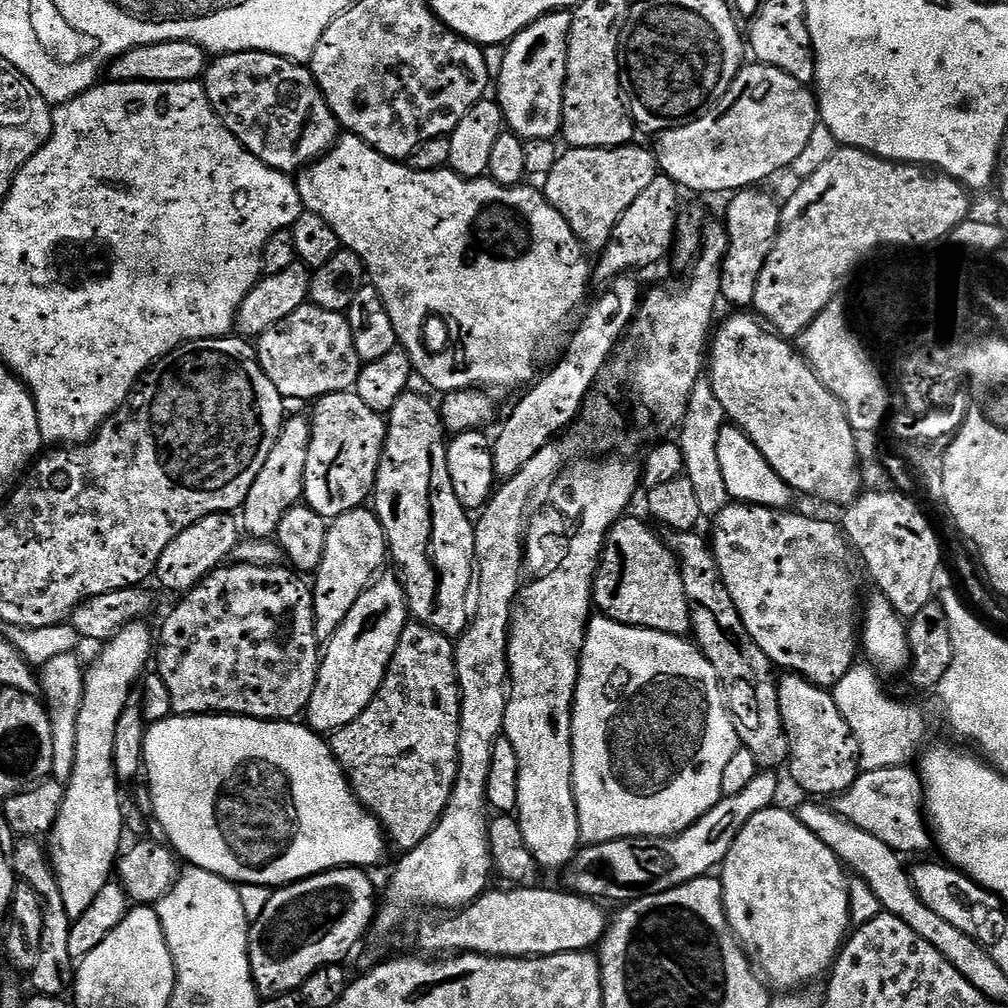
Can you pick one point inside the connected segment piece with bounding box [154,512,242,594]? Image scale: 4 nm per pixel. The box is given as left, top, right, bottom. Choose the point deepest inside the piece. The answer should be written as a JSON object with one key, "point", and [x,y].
{"point":[200,549]}

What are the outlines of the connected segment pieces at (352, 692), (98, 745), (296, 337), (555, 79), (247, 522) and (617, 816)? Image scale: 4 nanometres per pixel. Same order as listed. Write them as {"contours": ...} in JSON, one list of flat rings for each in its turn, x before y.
{"contours":[[[377,575,365,592,360,595,358,602,354,602,350,614,346,614,346,622,338,626,338,630,328,639,323,649,320,669,316,672,314,690,310,694,310,702,306,709,306,717,308,716,309,720,307,723,321,734,334,733,342,726,354,722,354,718,358,718,358,714,362,714,362,710,370,706,374,694,382,686,384,675,390,666,394,650,398,646,398,638,402,638,402,630,405,624,409,623,408,599,403,586,395,575,384,575]],[[133,622,128,624,117,634,113,636,111,640,107,641,103,645,104,648,100,652,100,657,91,665,87,665,84,673,84,697,82,698,82,706,78,710,78,742,74,742,74,770,70,774,70,778,64,784,64,802,62,804,62,810,58,814,58,818,54,822,52,831,48,833,46,837,46,848,50,853,50,859,52,862,52,869,56,872,56,881,58,886,62,890,62,906,66,910,68,919,73,921,78,918,82,918,82,914,86,914,86,909,90,906,90,902,94,902,95,896,98,895,98,890,102,890,102,886,106,886,114,876,114,865,117,863,118,857,121,855,122,847,120,843,123,842,124,836,126,837,126,808,120,805,120,788,122,788,121,781,116,779,116,767,114,766,114,730,118,730,118,718,122,716,122,710,129,697,132,695,132,688,137,687,138,681,145,675,146,669,149,667,150,661,154,656,154,636,148,633,148,628,144,625,144,622]],[[311,302,294,310,290,318,282,318,282,322,270,326,255,341,254,347,266,378,274,382,274,390,288,402,315,402,335,392,353,391,362,367,347,315,322,310]],[[561,10,547,12,538,17,530,26,526,26,505,47,505,61,502,74,494,80,495,99,504,115,504,123,515,132,521,140,551,140,562,132,562,98,566,82,566,62,568,61,568,35,572,25,572,12]],[[289,415,280,427,280,433,274,442,274,450,270,450,270,458,266,458,262,470,258,470,258,478,254,478,254,486,250,486,250,494,246,494,246,502,242,509,242,528,249,537,258,540,275,537,286,510,301,503,311,433,312,425,307,415]],[[596,614,588,621,584,649,580,652,580,673,576,683,576,697,572,703,572,789,578,810,580,839,585,845,602,840,624,840,628,836,677,836,698,818,702,818,722,798,722,774,730,757,742,747,736,723,728,711,728,702,714,666,700,653,691,639,655,632,649,628,636,628,632,624,619,624,609,616]]]}

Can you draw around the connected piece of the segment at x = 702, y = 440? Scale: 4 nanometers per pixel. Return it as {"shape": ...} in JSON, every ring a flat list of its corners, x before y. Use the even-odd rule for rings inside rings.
{"shape":[[701,378,694,386,684,408,684,418,678,425,678,443,684,459,683,475,690,478,698,498,698,510,701,517,711,518,730,502,726,481,722,478,722,466,718,462,718,434,726,426,726,417,722,404,714,398,712,383]]}

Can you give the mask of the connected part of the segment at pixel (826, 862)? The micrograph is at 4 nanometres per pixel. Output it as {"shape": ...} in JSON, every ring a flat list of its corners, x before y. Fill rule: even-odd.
{"shape":[[780,807,762,810,742,826,719,869,718,879,724,886,728,925,740,947,773,985,776,983,780,990,798,990,794,988,823,977,844,947,852,924,850,880,844,877,845,865,813,832,806,830,799,815]]}

